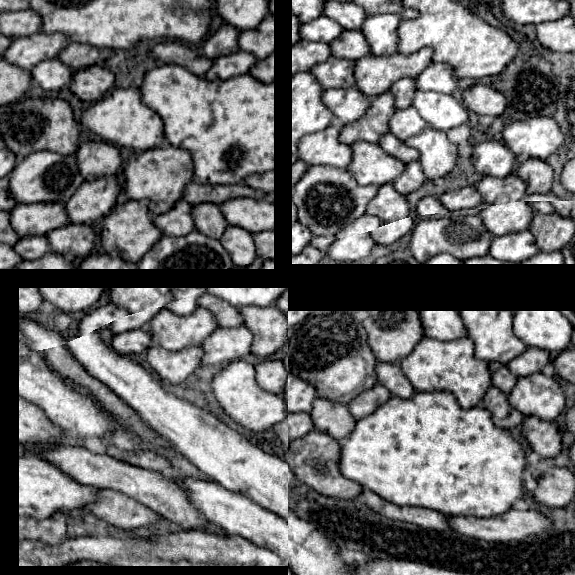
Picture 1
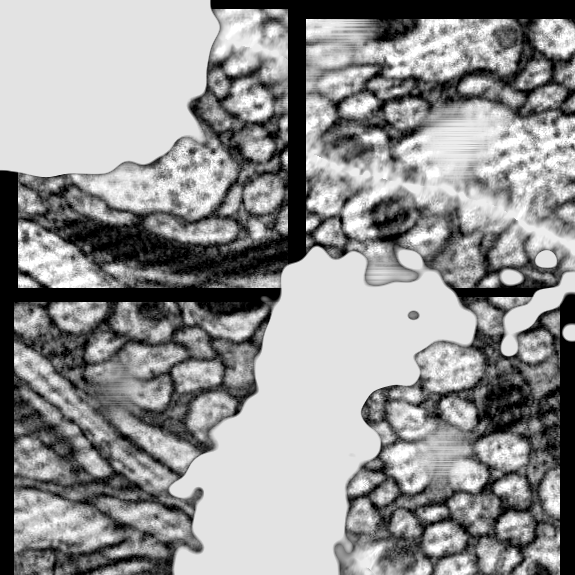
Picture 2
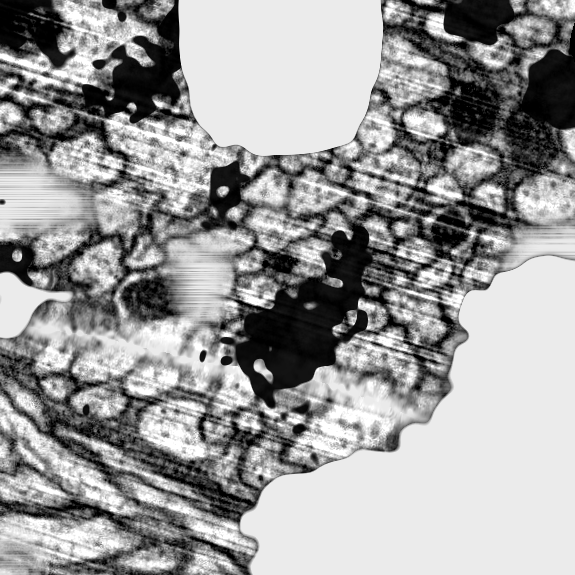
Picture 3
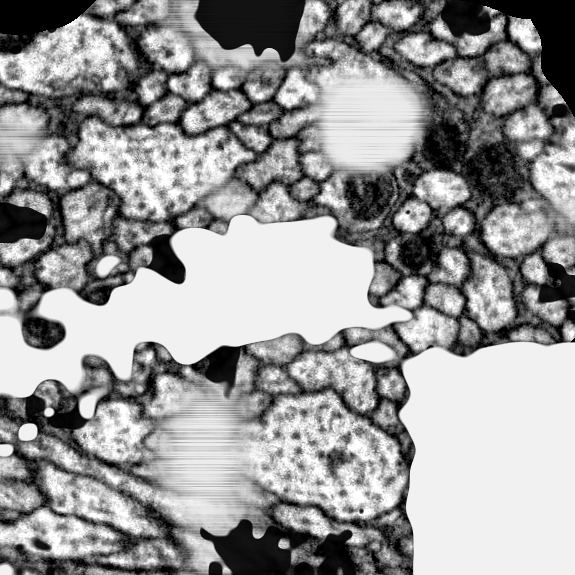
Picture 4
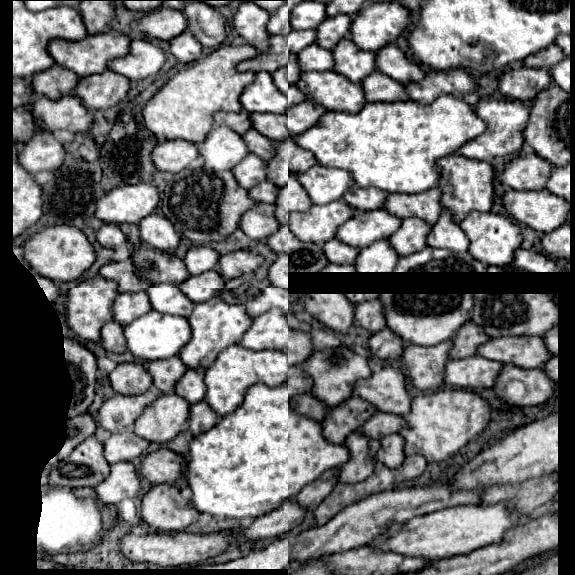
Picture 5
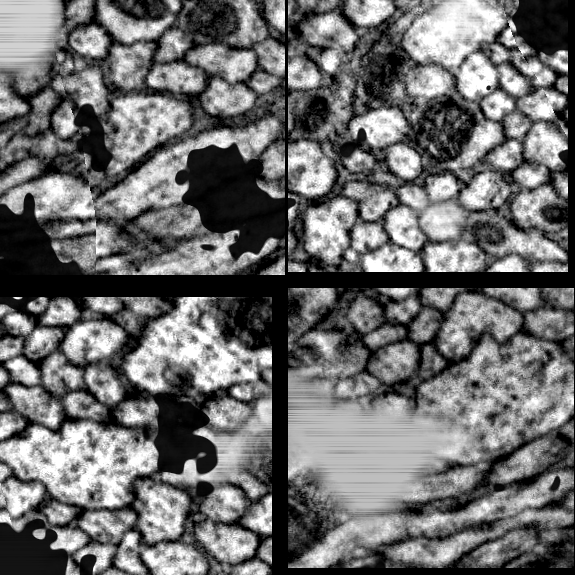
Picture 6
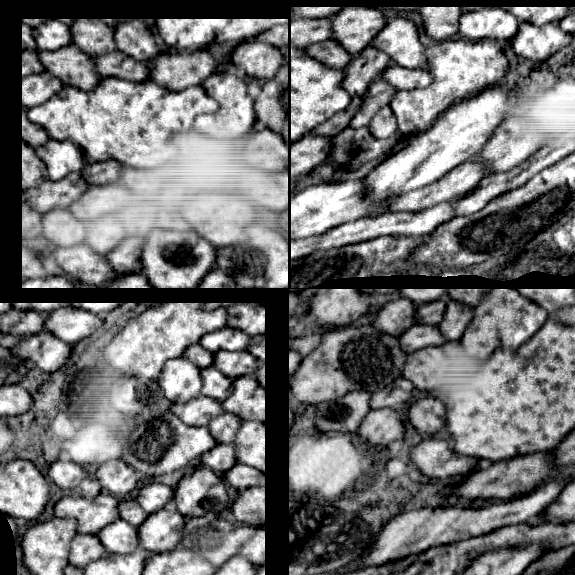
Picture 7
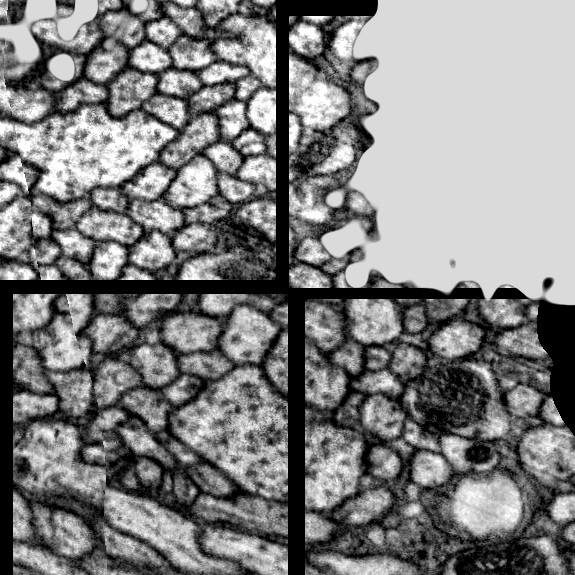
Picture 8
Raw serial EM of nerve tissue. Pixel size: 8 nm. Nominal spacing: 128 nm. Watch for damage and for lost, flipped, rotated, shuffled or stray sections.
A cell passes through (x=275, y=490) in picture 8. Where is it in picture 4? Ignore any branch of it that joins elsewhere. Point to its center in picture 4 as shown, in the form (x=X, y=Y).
(x=309, y=448)

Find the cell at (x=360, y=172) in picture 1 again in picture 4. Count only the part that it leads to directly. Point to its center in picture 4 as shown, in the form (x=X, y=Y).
(x=275, y=207)

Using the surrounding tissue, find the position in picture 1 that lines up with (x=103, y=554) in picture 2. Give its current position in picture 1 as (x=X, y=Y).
(x=114, y=524)

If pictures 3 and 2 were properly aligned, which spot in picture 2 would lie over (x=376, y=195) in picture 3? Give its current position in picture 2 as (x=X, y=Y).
(x=390, y=482)

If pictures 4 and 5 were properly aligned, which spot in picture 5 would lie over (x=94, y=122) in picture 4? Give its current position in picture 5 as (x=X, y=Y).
(x=438, y=93)

